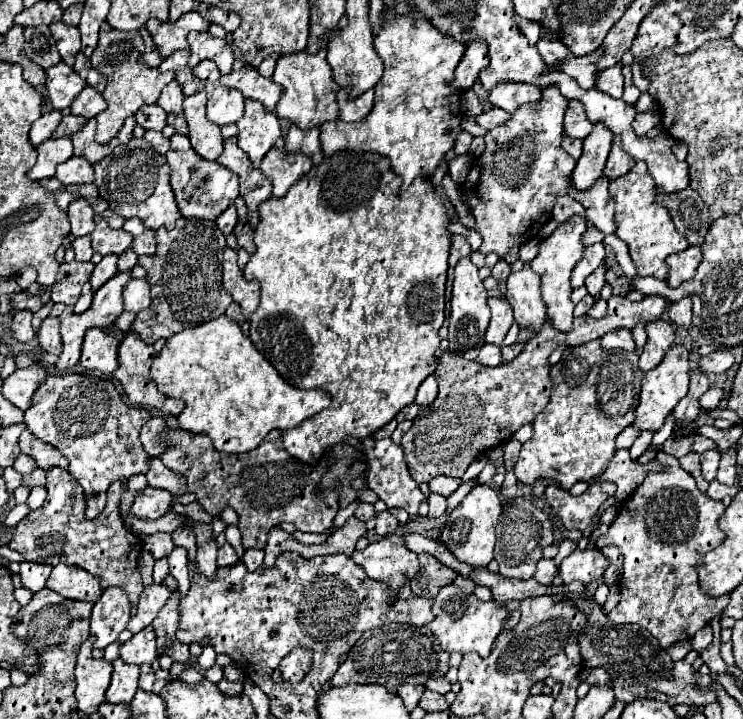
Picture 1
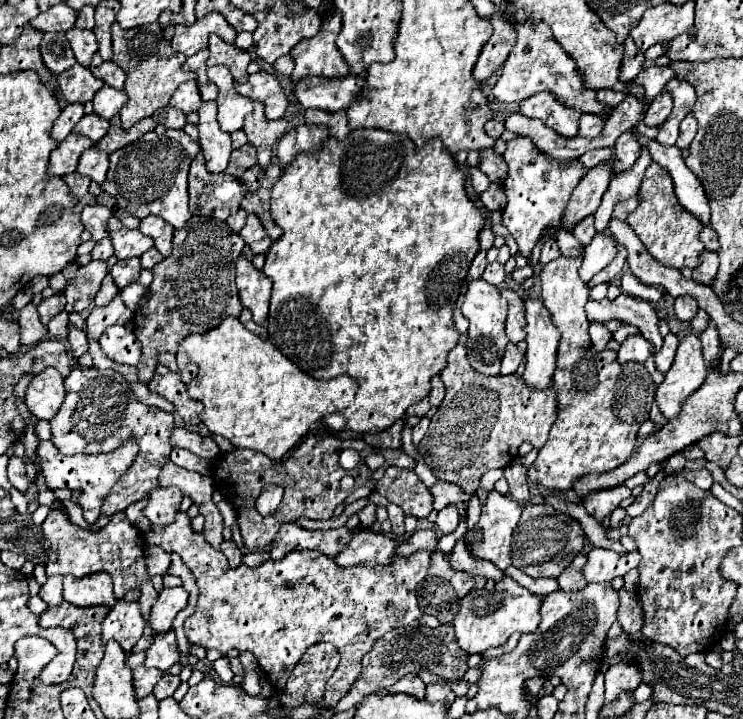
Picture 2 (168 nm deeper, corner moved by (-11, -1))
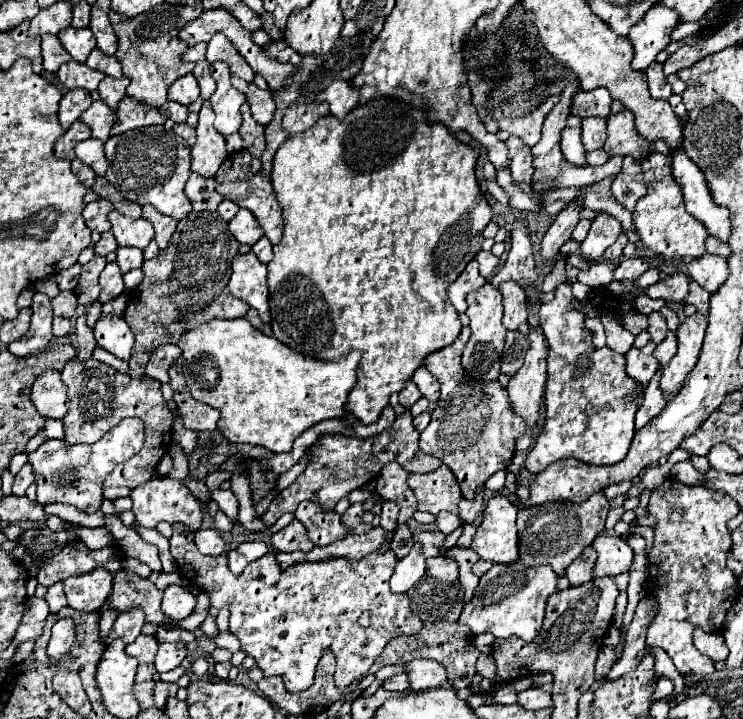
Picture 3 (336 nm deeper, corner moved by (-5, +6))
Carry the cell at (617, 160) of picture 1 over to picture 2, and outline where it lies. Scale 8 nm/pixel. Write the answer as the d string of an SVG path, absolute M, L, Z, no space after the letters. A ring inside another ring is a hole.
M627 131L623 133L617 143L615 143L615 159L613 159L613 171L615 173L621 173L621 171L627 171L633 167L633 163L639 159L639 151L641 151L641 145L635 137L633 131Z

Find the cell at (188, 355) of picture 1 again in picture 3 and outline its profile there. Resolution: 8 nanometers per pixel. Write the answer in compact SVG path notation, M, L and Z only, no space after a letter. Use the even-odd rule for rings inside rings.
M215 318L211 322L199 324L193 330L181 334L177 346L183 352L183 376L189 392L195 400L201 400L221 412L217 428L229 442L247 442L263 446L271 452L289 452L293 440L313 424L341 416L345 412L347 394L357 382L357 364L361 354L357 350L349 352L339 362L319 362L305 358L281 344L273 336L265 336L253 328L245 318Z

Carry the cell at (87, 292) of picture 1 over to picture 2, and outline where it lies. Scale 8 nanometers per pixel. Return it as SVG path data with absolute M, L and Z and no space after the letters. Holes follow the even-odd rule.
M107 275L107 277L103 279L103 285L101 285L101 289L99 289L99 293L97 293L97 297L95 297L95 305L97 305L97 307L107 305L107 303L117 295L117 293L119 293L119 287L115 287L113 277L111 277L111 275Z

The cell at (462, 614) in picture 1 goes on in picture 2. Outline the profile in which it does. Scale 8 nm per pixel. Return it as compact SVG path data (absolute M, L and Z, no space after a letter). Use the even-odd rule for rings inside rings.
M509 575L495 583L493 591L473 589L463 601L461 609L453 621L459 647L469 653L485 653L489 647L503 645L513 633L533 633L541 623L539 615L541 597L521 587Z

